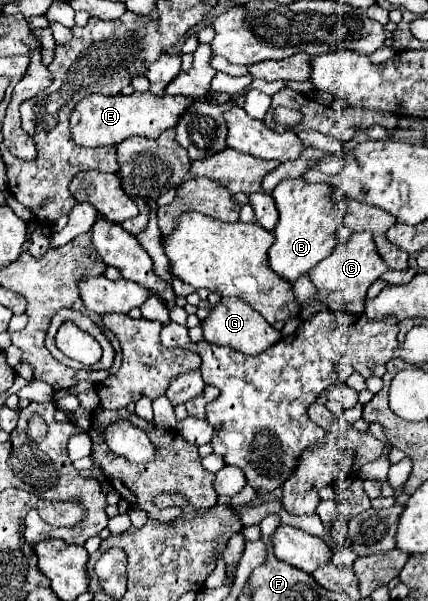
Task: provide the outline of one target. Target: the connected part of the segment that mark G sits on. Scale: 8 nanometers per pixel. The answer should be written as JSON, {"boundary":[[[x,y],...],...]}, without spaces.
{"boundary":[[[222,298],[222,302],[210,312],[210,316],[202,322],[204,338],[218,346],[230,346],[246,356],[258,356],[262,350],[270,348],[270,344],[276,344],[282,336],[278,330],[274,330],[258,312],[250,308],[240,298]]]}

